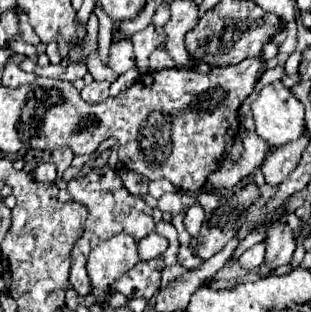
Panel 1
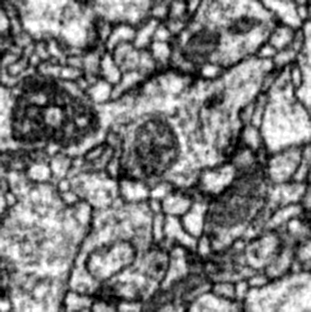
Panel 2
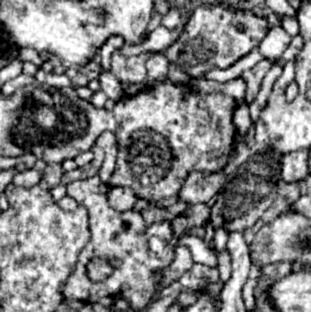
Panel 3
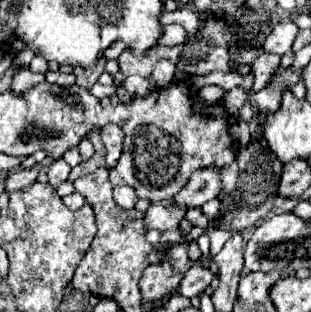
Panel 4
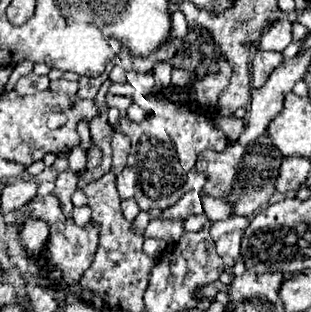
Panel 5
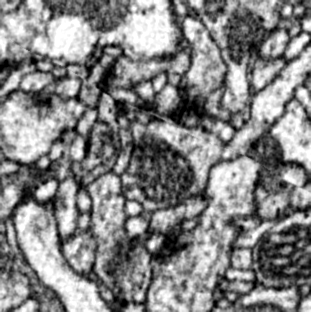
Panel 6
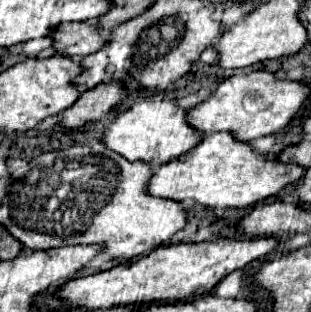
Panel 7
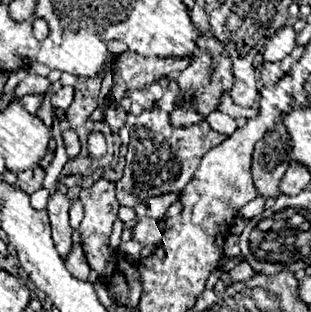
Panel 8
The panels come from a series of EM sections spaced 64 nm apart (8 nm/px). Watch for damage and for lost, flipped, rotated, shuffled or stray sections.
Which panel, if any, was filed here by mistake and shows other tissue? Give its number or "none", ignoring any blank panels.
7

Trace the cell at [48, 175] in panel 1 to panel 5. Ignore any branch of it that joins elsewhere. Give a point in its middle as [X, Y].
[14, 196]

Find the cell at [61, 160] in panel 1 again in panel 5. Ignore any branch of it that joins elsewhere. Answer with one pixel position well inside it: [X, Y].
[66, 185]

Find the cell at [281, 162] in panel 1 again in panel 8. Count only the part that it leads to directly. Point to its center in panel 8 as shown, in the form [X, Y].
[298, 179]

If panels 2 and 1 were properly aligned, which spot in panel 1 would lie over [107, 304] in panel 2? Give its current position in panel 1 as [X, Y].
[110, 306]

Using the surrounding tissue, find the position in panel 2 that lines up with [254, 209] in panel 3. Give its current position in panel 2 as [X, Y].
[248, 214]

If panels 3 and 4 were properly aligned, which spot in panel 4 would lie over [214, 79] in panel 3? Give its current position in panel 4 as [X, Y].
[219, 73]

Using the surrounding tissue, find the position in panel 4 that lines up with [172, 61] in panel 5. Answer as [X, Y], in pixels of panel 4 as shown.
[175, 69]

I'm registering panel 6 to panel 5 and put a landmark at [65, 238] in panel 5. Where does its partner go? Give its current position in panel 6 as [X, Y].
[68, 236]

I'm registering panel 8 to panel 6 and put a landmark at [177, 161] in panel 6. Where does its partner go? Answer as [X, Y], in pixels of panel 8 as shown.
[167, 146]

